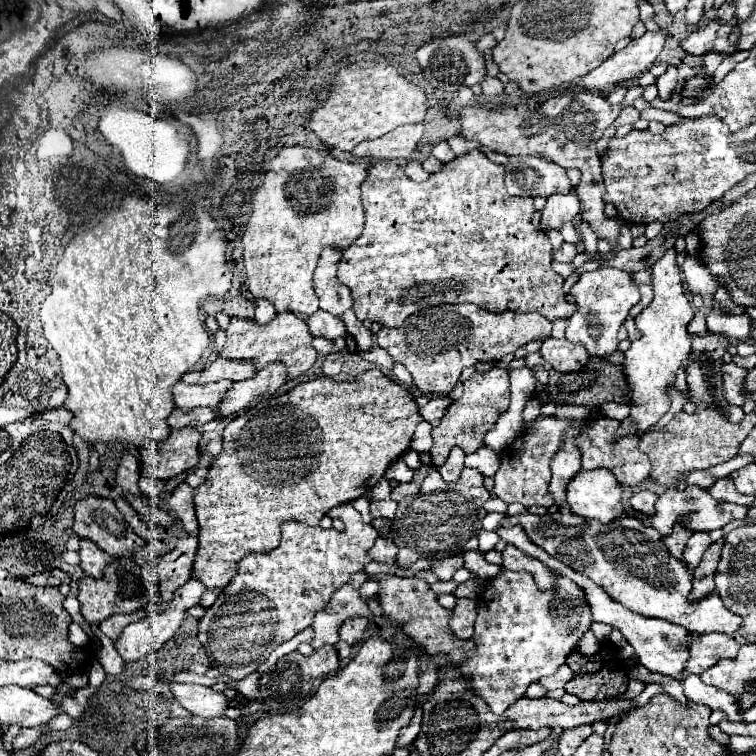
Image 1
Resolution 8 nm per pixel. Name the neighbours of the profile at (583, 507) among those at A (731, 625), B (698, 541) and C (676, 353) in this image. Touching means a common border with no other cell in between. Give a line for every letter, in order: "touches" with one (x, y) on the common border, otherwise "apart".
A: touches (592, 518)
B: apart
C: apart

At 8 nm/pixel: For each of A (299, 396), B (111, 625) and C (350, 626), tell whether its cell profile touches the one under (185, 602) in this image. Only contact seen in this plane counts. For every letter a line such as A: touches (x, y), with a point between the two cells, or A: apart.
A: touches (199, 581)
B: touches (129, 624)
C: apart

